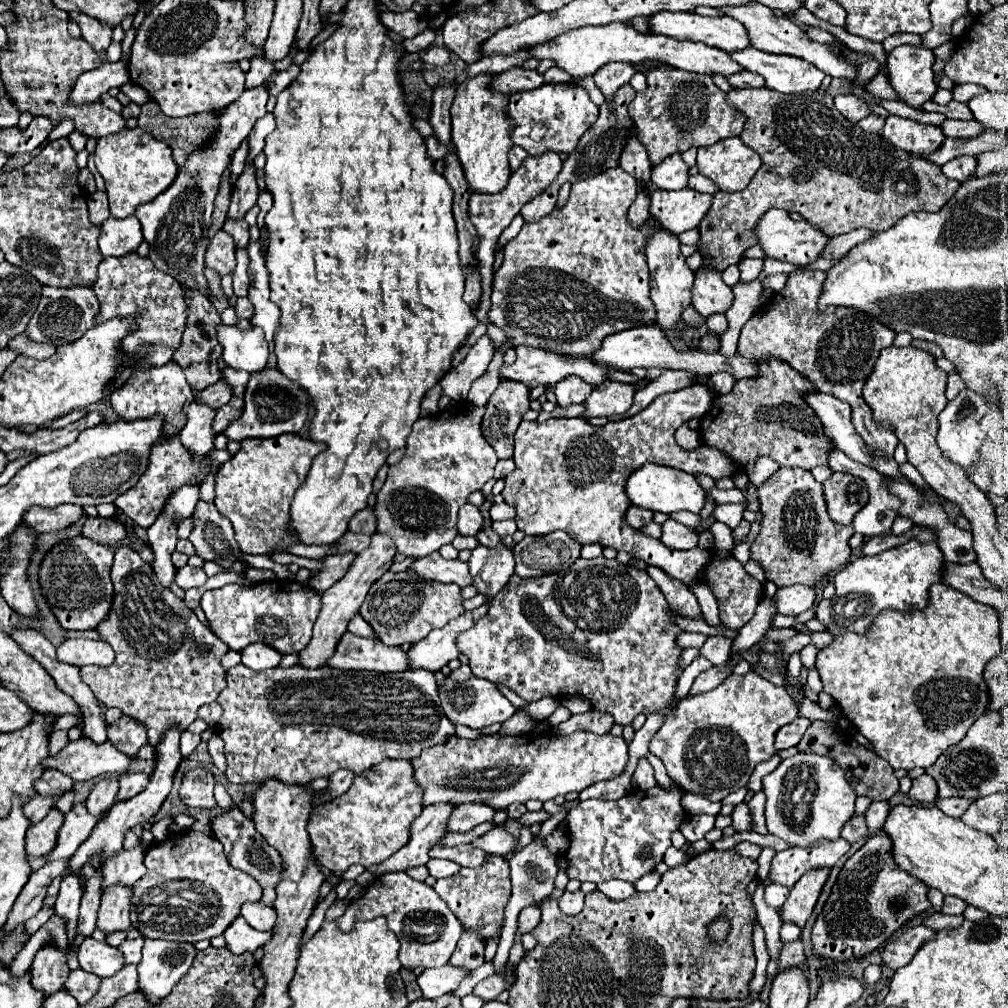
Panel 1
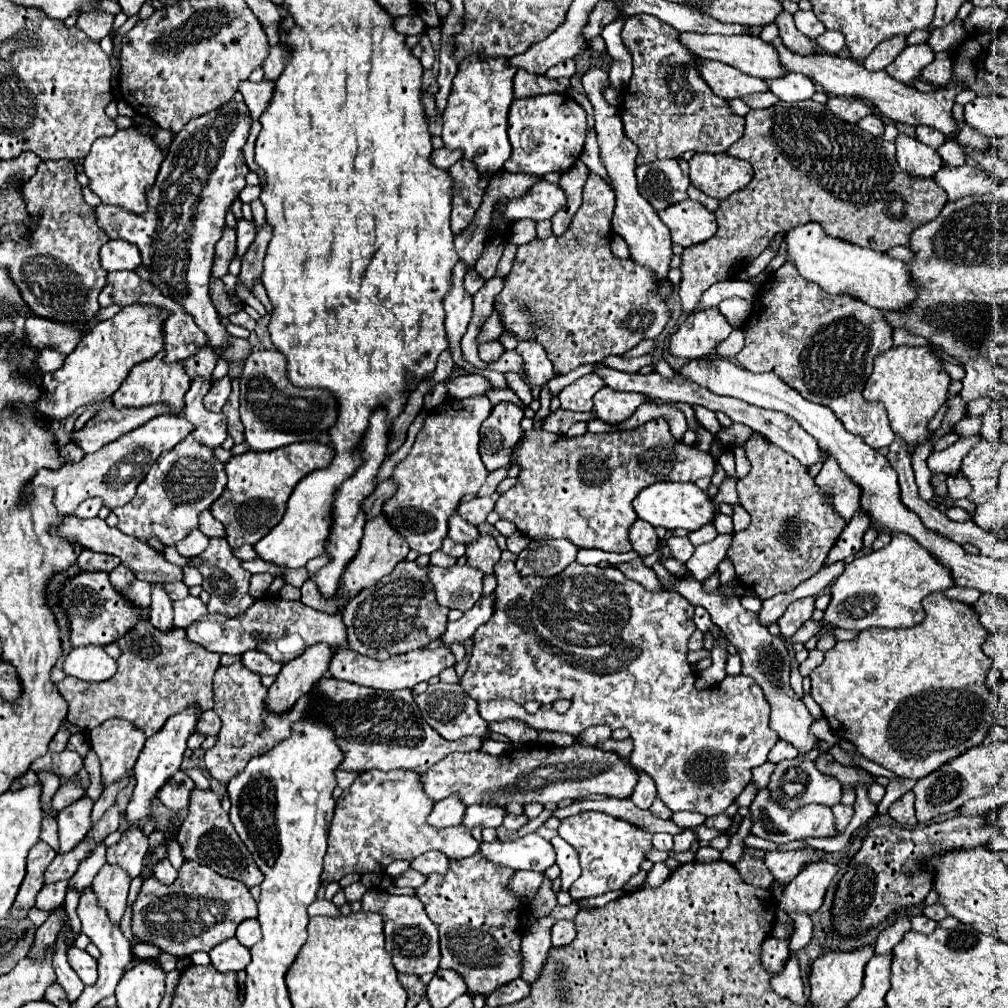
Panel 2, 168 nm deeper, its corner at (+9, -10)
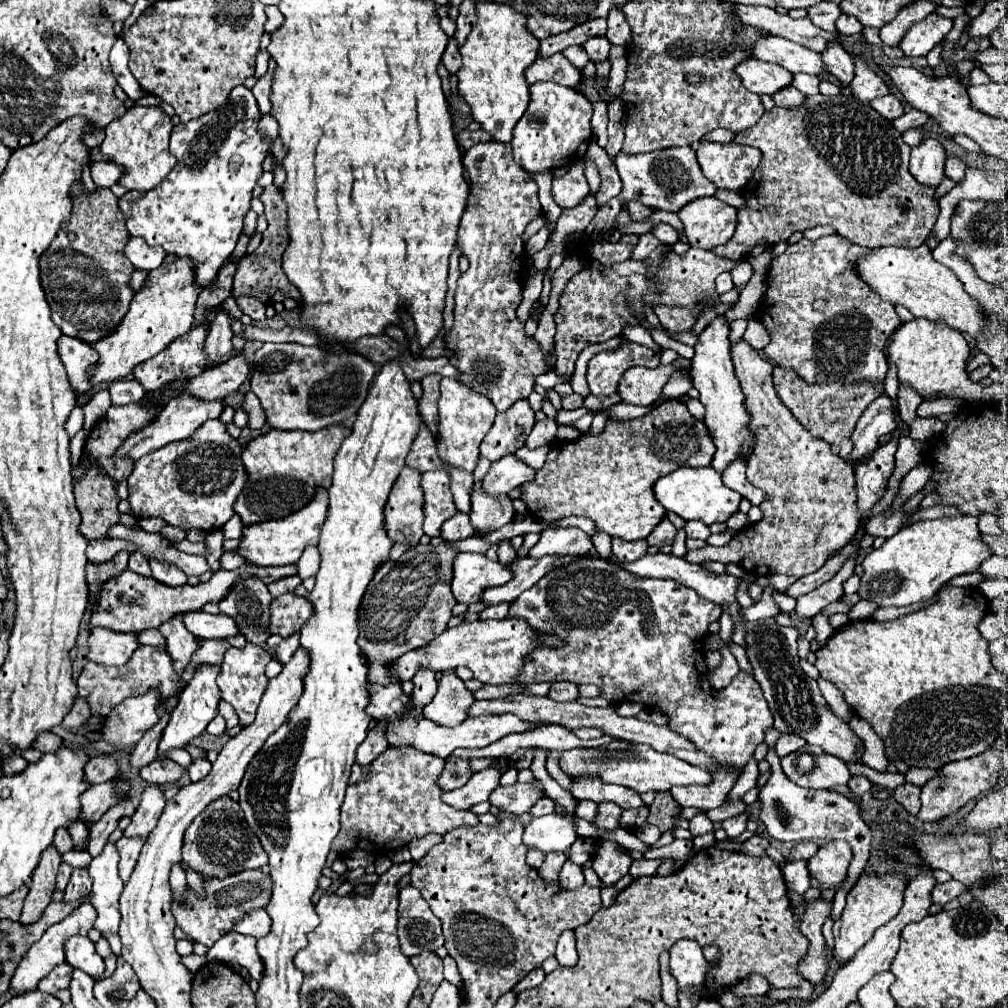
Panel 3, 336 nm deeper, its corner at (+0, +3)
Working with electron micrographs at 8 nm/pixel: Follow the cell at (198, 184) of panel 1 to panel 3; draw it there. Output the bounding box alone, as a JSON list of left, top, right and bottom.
[118,85,268,289]

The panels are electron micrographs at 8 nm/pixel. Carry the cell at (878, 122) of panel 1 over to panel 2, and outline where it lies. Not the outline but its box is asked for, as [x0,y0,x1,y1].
[859,114,883,136]

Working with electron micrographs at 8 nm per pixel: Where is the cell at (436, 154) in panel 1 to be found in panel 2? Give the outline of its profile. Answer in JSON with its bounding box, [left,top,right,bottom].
[431,148,463,170]

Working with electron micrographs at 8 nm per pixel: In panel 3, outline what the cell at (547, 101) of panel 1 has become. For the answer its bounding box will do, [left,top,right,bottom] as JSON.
[512,83,592,171]

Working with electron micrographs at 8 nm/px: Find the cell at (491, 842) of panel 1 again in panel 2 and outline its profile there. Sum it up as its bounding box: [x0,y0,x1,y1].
[481,832,555,872]

